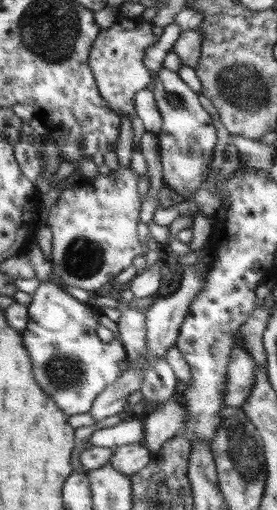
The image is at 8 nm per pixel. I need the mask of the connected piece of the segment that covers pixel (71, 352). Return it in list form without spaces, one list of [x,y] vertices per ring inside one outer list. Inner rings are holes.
[[[51,273],[51,279],[42,281],[35,291],[28,307],[27,328],[24,343],[34,365],[35,379],[47,389],[59,409],[69,417],[87,413],[107,386],[130,366],[123,343],[117,339],[118,325],[96,308],[77,301],[65,292],[60,277]],[[106,327],[115,335],[113,341],[105,343],[97,336],[96,330]]]

